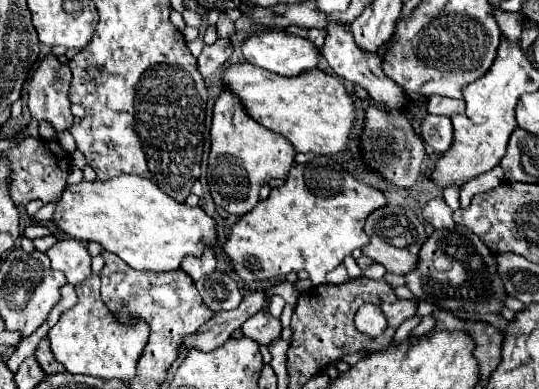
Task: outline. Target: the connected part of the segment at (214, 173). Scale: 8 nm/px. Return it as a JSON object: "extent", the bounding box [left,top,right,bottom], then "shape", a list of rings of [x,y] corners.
{"extent":[207,91,295,215],"shape":[[[221,91],[213,109],[211,153],[207,183],[215,205],[221,205],[233,215],[245,215],[259,201],[259,189],[271,179],[285,179],[295,163],[295,149],[285,137],[271,133],[255,119],[243,113],[243,105],[235,101],[235,93]]]}

